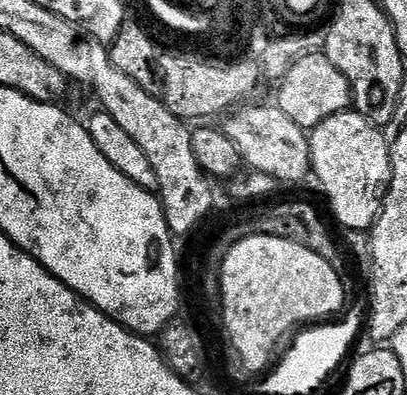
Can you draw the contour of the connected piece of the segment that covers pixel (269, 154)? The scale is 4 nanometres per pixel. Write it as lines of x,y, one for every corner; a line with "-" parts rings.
276,104
253,105
250,109
238,108
233,118
223,125
227,139
239,147
242,162
250,170
271,175
279,183
301,181
311,173
309,139
306,130
299,127

